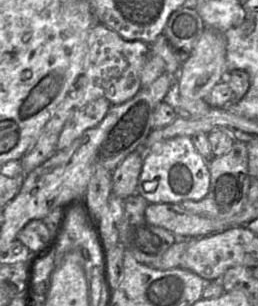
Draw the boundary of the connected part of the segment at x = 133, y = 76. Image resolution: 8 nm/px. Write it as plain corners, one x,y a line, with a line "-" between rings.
103,24
93,25
89,32
88,50
80,76
44,125
33,145
20,159
21,173
24,177
57,151
56,145
61,130
74,110
102,97
112,105
118,105
136,95
141,88
140,75
148,58
148,50
149,45
145,42
128,41

